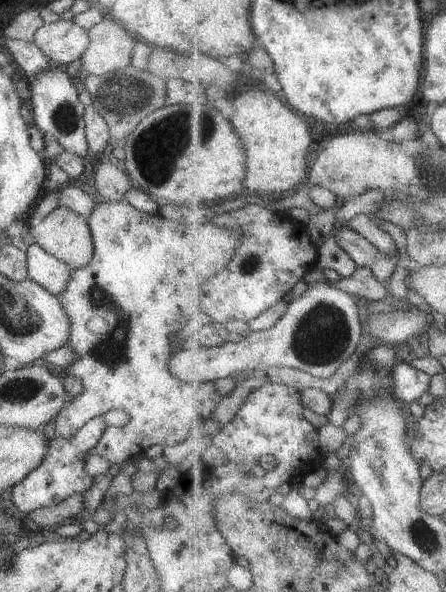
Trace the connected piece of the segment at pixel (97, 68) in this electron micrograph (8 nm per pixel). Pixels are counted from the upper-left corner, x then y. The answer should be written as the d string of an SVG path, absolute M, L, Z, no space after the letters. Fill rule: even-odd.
M103 18L87 30L88 45L79 55L75 66L81 67L89 75L100 75L109 72L119 71L130 64L131 51L134 38L127 32L121 23L115 22L112 18Z

